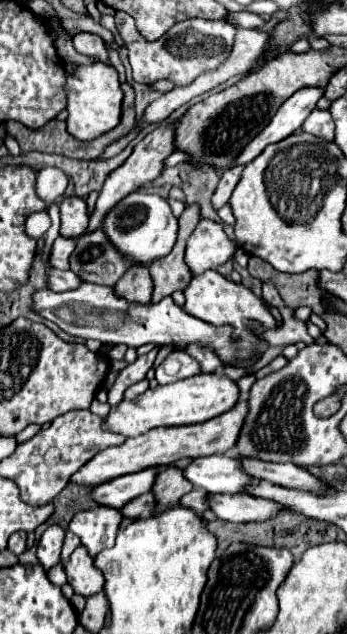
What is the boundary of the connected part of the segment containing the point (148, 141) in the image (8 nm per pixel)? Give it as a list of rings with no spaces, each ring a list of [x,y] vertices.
[[[167,125],[167,127],[159,127],[159,129],[151,131],[147,137],[143,137],[143,141],[139,141],[133,147],[133,153],[129,155],[129,159],[125,159],[125,163],[121,167],[117,167],[111,173],[111,177],[105,179],[103,191],[99,193],[99,199],[95,203],[95,209],[89,215],[87,231],[99,229],[101,227],[101,221],[105,221],[105,213],[109,213],[109,209],[113,209],[113,205],[117,205],[121,199],[125,199],[127,195],[131,195],[133,191],[137,191],[141,185],[145,185],[145,183],[153,181],[155,177],[159,177],[159,173],[163,169],[163,159],[175,149],[173,147],[173,129],[175,129],[175,125]]]

